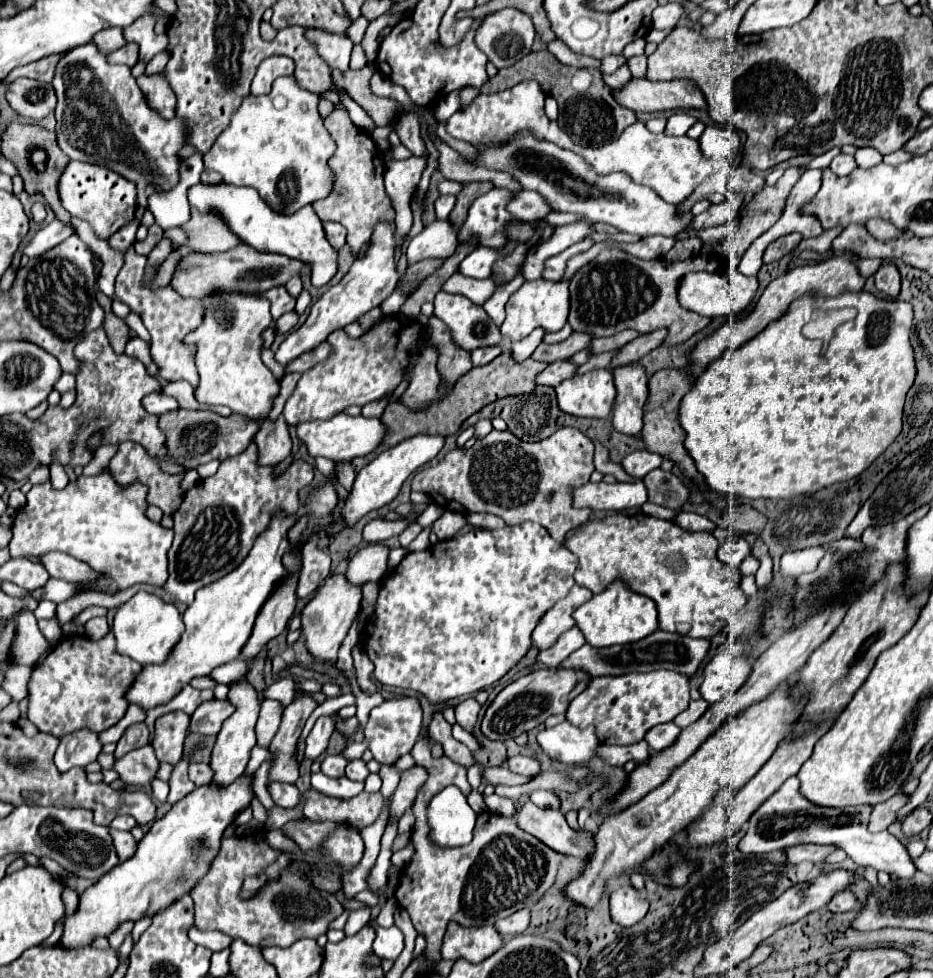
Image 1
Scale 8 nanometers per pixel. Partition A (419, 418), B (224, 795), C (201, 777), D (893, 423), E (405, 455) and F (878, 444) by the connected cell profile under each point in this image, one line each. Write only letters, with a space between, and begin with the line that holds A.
A
B
C
D F
E

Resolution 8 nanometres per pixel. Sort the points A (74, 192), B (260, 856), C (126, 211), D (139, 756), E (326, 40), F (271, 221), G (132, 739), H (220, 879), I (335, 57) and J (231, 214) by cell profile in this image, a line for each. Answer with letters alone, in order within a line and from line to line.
A C
B H
D
E I
F J
G

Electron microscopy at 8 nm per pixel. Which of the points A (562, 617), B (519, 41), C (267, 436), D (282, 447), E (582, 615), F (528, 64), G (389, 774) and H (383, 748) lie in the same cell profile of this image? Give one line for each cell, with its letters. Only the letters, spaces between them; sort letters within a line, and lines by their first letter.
A
B
C D
E
F
G
H

